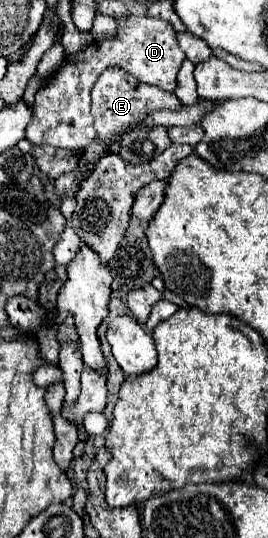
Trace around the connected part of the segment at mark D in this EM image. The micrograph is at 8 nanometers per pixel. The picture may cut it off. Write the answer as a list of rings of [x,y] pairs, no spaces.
[[[121,17],[117,19],[119,35],[111,41],[101,41],[89,45],[85,51],[69,53],[61,67],[47,79],[47,85],[37,91],[35,97],[35,117],[27,127],[27,139],[33,145],[53,145],[73,151],[83,151],[95,139],[93,117],[91,117],[91,89],[109,65],[119,65],[125,71],[131,71],[141,81],[149,85],[163,87],[173,91],[177,85],[177,71],[185,59],[185,53],[179,49],[175,31],[171,23],[155,17]]]

